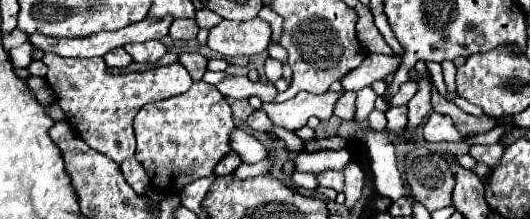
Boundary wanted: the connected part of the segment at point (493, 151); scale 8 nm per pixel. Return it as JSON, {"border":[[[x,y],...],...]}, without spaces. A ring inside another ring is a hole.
{"border":[[[495,143],[495,145],[471,145],[469,149],[469,155],[475,157],[477,161],[485,161],[491,169],[499,165],[499,159],[503,155],[505,147],[501,143]]]}

